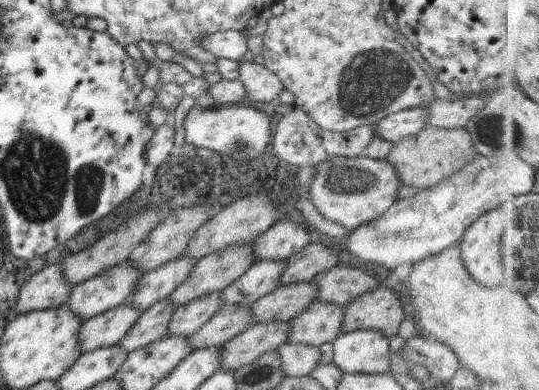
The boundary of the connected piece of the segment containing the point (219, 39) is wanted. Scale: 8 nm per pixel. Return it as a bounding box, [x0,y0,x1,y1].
[200,30,249,61]

